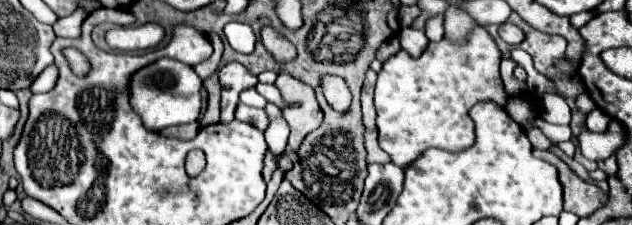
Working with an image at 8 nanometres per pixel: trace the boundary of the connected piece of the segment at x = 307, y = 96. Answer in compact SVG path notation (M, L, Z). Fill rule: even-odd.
M280 74L276 80L276 86L282 88L282 96L288 102L284 116L290 124L290 142L282 156L272 156L268 152L264 162L276 162L276 166L282 166L284 170L288 170L286 166L292 166L300 142L322 124L322 110L312 88L308 88L308 84L288 74Z

